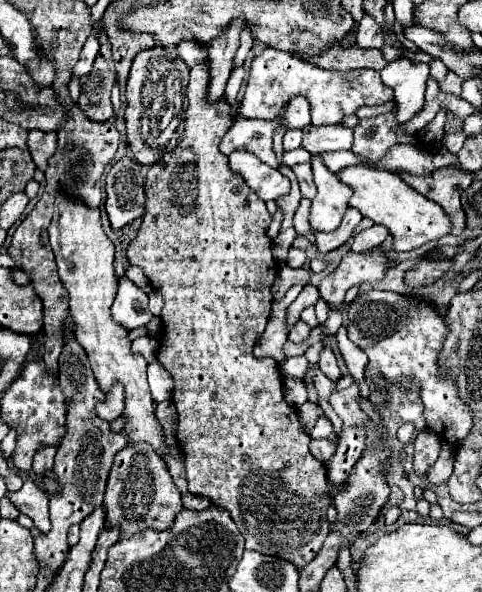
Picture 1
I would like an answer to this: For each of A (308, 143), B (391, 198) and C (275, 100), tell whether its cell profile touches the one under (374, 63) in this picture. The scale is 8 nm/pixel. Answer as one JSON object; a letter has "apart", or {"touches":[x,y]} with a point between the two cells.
{"A":"apart","B":"apart","C":{"touches":[336,70]}}

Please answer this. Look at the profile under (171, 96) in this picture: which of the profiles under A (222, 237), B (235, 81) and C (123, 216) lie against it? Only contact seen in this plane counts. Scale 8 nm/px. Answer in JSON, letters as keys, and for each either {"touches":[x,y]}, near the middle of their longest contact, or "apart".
{"A":{"touches":[187,105]},"B":"apart","C":{"touches":[134,159]}}

